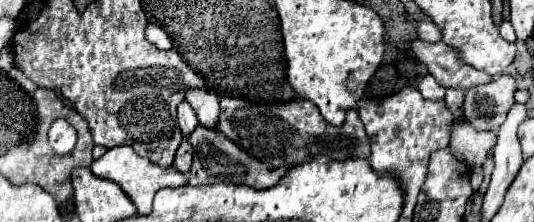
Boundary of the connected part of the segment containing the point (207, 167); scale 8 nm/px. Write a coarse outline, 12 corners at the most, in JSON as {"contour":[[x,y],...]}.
{"contour":[[197,126],[189,184],[267,190],[291,166],[271,168],[217,128]]}

